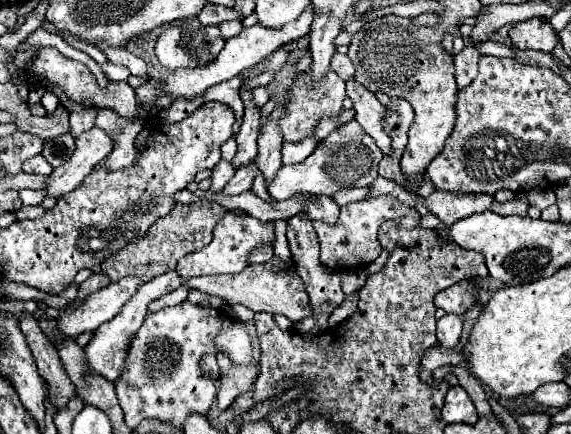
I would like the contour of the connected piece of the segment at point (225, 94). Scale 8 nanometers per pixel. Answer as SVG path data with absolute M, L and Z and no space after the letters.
M235 76L233 80L211 86L203 94L205 100L217 100L217 102L223 102L235 110L235 126L233 126L235 134L237 134L241 118L243 118L243 104L241 104L241 96L239 96L239 86L241 86L241 76Z

